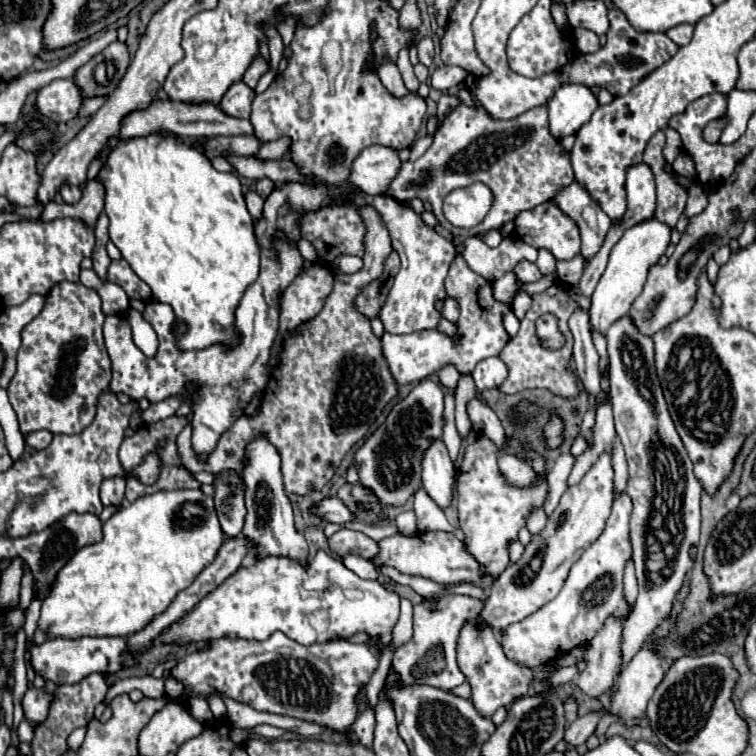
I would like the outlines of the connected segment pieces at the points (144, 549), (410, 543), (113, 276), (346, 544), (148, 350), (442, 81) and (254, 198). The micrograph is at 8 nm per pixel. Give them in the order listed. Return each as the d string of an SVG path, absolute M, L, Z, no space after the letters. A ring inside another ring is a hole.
M176 490L156 492L142 496L132 504L122 506L104 522L104 538L98 544L80 548L68 564L58 572L52 592L42 602L42 614L38 628L46 630L50 638L82 638L82 636L130 636L142 630L156 614L164 612L176 594L188 588L194 578L214 558L222 542L226 540L220 532L212 496L198 490Z
M424 532L424 534L410 536L410 538L396 534L390 538L384 538L384 540L380 540L380 554L372 560L372 564L394 566L402 574L424 576L424 578L430 578L430 580L440 582L440 584L466 582L466 584L480 586L484 590L492 588L492 584L496 580L494 576L484 574L478 560L464 548L464 542L458 540L450 532Z
M124 258L114 260L114 262L110 264L106 280L118 284L118 286L128 294L130 300L142 300L142 302L146 302L146 304L152 302L152 290L148 288L146 282L142 282L142 280L134 274L134 270L130 268L130 264L128 264Z
M342 528L340 532L336 532L332 538L328 538L330 550L336 556L344 556L344 554L358 554L362 558L374 558L378 552L378 542L374 542L372 538L368 538L362 532L356 530L348 530Z
M128 308L128 322L132 326L132 334L134 334L134 342L136 346L146 354L146 356L154 356L156 348L158 348L158 340L156 340L156 332L154 328L142 318L142 314L134 308Z
M442 66L442 68L434 70L434 74L432 74L432 88L446 92L448 88L464 82L468 74L470 72L464 72L464 68L460 68L460 66Z
M248 192L248 194L246 194L246 208L248 208L248 212L250 212L250 216L252 216L254 220L260 218L260 214L262 214L262 204L264 204L264 198L260 198L256 192Z

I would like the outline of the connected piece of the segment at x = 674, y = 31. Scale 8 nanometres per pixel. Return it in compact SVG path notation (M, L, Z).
M678 24L674 28L670 28L666 34L678 44L678 46L686 46L692 38L692 32L694 32L694 26L692 24Z

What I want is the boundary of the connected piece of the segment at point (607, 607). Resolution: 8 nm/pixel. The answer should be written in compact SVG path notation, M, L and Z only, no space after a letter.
M626 492L618 494L612 506L612 514L606 522L602 536L592 542L580 560L570 568L570 574L560 590L560 594L536 610L532 616L526 616L518 624L510 624L502 632L502 648L504 654L518 664L536 668L548 660L560 658L564 652L572 648L586 646L596 632L604 626L608 618L626 618L630 612L630 604L624 598L624 564L632 558L630 544L630 514L632 500Z

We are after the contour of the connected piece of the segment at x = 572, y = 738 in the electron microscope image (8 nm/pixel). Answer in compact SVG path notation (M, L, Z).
M606 708L596 710L596 712L590 712L590 714L586 714L586 716L580 716L576 722L572 722L572 724L566 728L564 740L566 740L568 744L572 744L572 746L584 744L584 742L588 740L588 736L596 730L596 724L598 724L598 720L600 720L604 714L608 714Z

